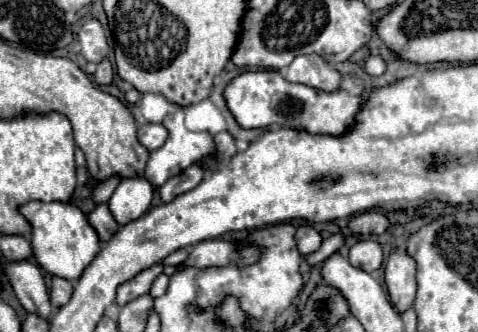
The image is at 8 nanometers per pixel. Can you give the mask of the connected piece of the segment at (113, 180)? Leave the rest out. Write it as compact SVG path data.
M110 177L110 179L106 179L104 183L100 183L100 185L94 189L94 195L92 195L94 203L96 203L96 205L108 203L108 199L112 197L112 193L114 193L114 189L116 189L118 183L120 183L118 177Z

